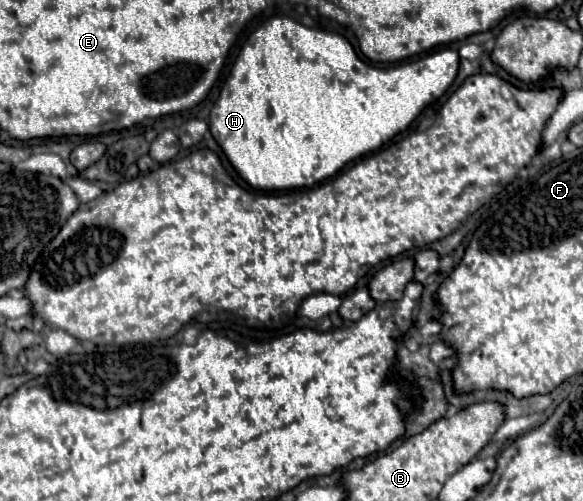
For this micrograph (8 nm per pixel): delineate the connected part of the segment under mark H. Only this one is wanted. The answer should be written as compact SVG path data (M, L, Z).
M276 16L276 18L270 18L265 21L244 44L244 48L240 50L234 66L232 66L232 72L220 92L220 98L218 102L214 104L212 112L210 112L210 132L214 136L214 140L222 146L224 154L228 156L228 160L232 162L232 166L236 168L236 172L254 188L258 188L261 191L284 191L292 190L292 188L310 188L326 178L332 178L338 170L342 170L350 160L356 160L368 152L374 152L378 148L382 148L386 142L390 142L396 134L404 132L414 120L416 116L432 102L436 102L448 88L450 84L454 82L456 74L458 74L458 64L460 64L460 56L456 50L440 50L440 52L434 52L434 54L428 54L426 58L422 60L416 60L416 62L408 62L408 64L400 64L400 66L394 66L390 70L378 70L378 68L372 68L368 64L364 64L352 44L340 36L340 34L334 34L334 32L324 32L324 30L314 30L314 28L306 28L302 24L298 24L296 20L292 18L286 18L286 16Z

